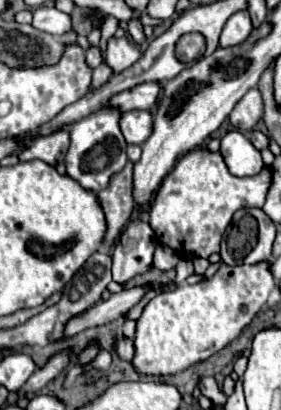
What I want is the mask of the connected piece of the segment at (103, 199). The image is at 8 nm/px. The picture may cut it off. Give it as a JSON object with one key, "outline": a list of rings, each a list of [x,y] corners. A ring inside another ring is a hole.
{"outline":[[[128,164],[110,178],[108,188],[98,192],[98,200],[104,208],[108,230],[106,230],[106,246],[112,246],[120,236],[122,228],[130,222],[134,212],[134,164]]]}

